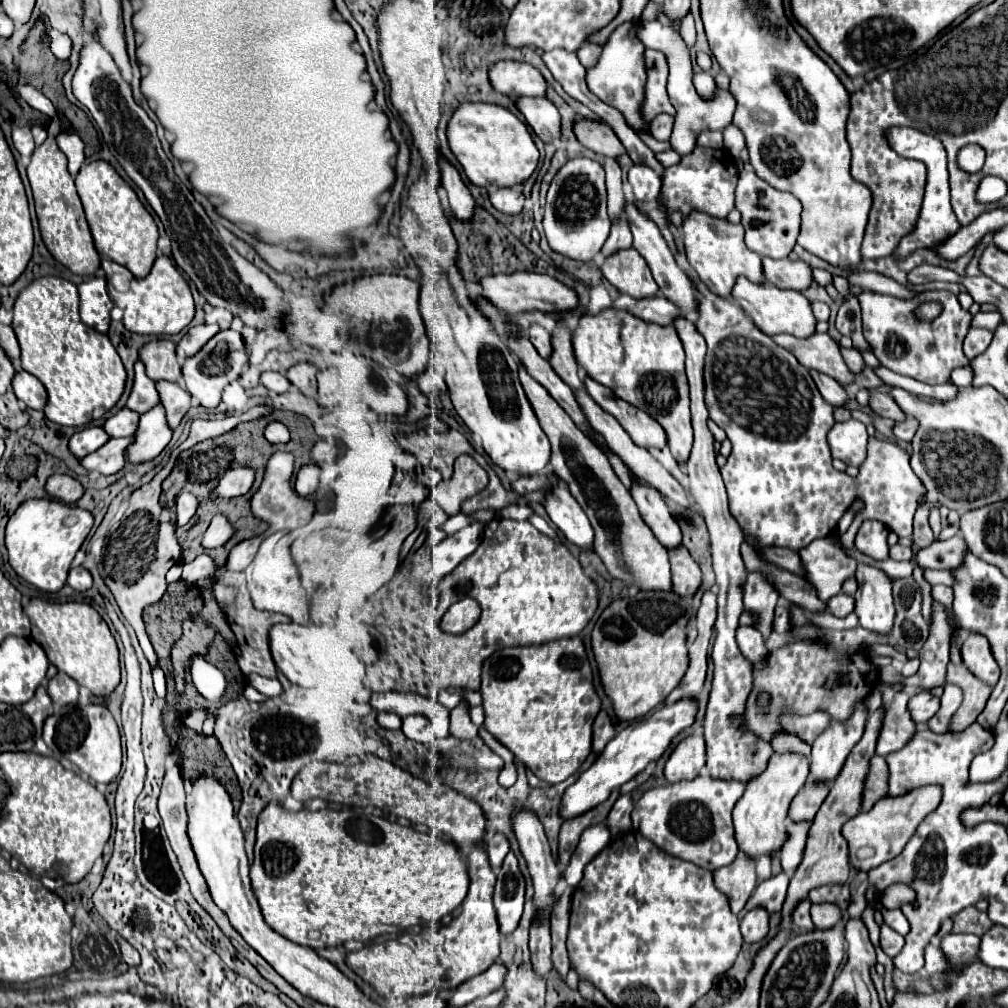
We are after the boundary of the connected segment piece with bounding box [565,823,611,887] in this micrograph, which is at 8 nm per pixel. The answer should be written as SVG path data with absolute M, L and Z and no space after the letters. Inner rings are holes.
M605 823L589 827L581 835L581 841L579 841L579 845L577 845L567 869L565 869L565 881L569 887L577 887L577 883L583 877L585 865L589 861L593 861L607 847L609 841L611 841L611 837L609 837L609 831L605 829Z

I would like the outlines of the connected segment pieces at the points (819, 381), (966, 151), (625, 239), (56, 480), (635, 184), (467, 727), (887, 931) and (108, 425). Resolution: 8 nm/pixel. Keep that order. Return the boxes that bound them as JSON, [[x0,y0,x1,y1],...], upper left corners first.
[[811,371,849,407],[957,145,985,171],[603,209,631,255],[45,475,83,503],[629,165,661,203],[450,703,477,739],[881,925,903,957],[103,407,139,437]]

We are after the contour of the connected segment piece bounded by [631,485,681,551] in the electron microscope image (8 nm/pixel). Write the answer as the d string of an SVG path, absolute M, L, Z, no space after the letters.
M633 485L631 495L639 507L641 517L645 519L649 529L657 535L657 541L669 551L673 547L681 547L681 525L669 513L669 507L659 495L659 491L649 485Z

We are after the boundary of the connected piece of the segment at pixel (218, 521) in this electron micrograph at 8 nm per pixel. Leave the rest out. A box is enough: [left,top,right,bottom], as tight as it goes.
[203,515,233,549]

